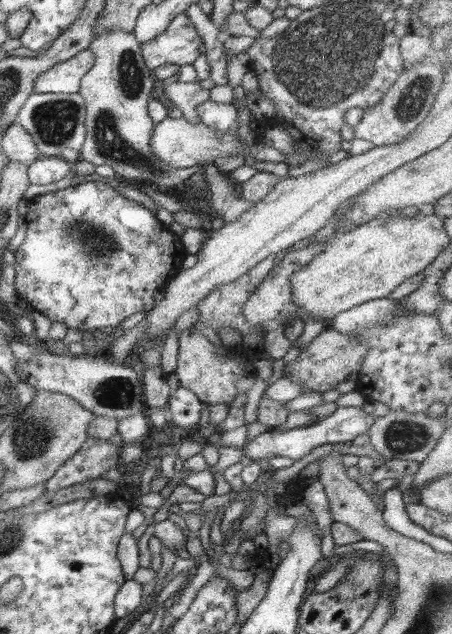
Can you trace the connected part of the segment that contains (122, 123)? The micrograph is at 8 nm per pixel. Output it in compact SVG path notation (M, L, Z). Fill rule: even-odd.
M116 30L100 33L92 40L89 50L94 54L94 67L80 81L79 93L87 108L84 120L87 132L79 160L86 160L94 166L105 164L113 168L115 177L122 181L154 182L160 188L176 186L201 171L198 166L175 167L150 150L155 125L147 102L153 95L155 79L144 64L134 32Z

